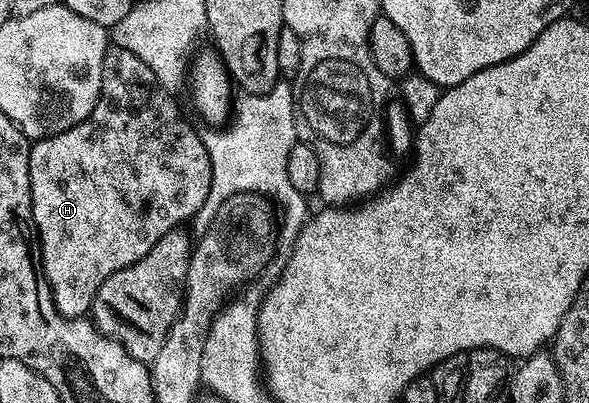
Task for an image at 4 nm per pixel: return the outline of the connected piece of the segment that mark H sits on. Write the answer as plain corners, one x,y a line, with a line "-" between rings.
112,44
109,45
106,56
102,60
102,88
90,116
86,116
86,120
74,124
74,128
66,128
62,132
51,134
49,138
42,138
31,143
30,196
32,197
32,215
36,225
36,235
40,237
40,259
44,265
44,275
48,281
48,287
52,289
52,299
56,305
56,311
63,318
85,317
91,311
92,301
98,288
102,288
104,281
115,270
121,270
142,260
142,256
146,256
146,252
150,252
150,248
154,248
154,244
158,244
158,240
162,240
162,236
166,236
171,230
184,224
180,222
186,221
187,218
188,221
195,219
196,213
208,199
212,183
212,169
210,168
210,158
204,147
204,139
199,133
196,135
195,128
184,119
179,104
172,98
174,98
173,95
164,90
146,63
143,63
133,52
128,52
125,48

